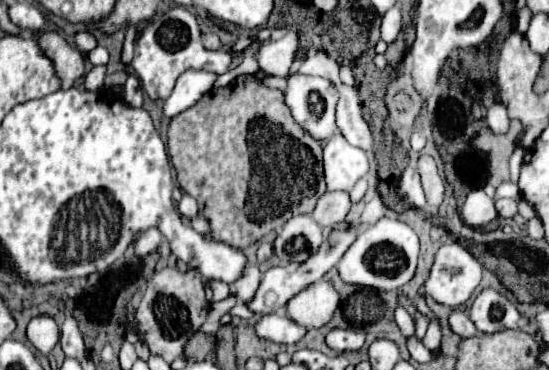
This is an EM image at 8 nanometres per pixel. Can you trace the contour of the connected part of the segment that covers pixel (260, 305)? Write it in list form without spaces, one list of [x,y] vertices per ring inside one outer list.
[[[347,223],[345,229],[333,229],[329,239],[323,241],[319,245],[319,249],[303,263],[289,263],[289,265],[275,265],[271,269],[267,269],[261,277],[261,283],[253,295],[251,301],[247,301],[245,305],[249,307],[249,311],[253,313],[261,313],[261,315],[271,315],[271,313],[277,313],[281,311],[289,299],[293,299],[299,291],[303,291],[305,287],[313,285],[315,281],[323,279],[323,275],[337,265],[337,261],[343,257],[343,253],[351,247],[351,243],[357,239],[357,233],[359,233],[359,225],[357,223]]]

